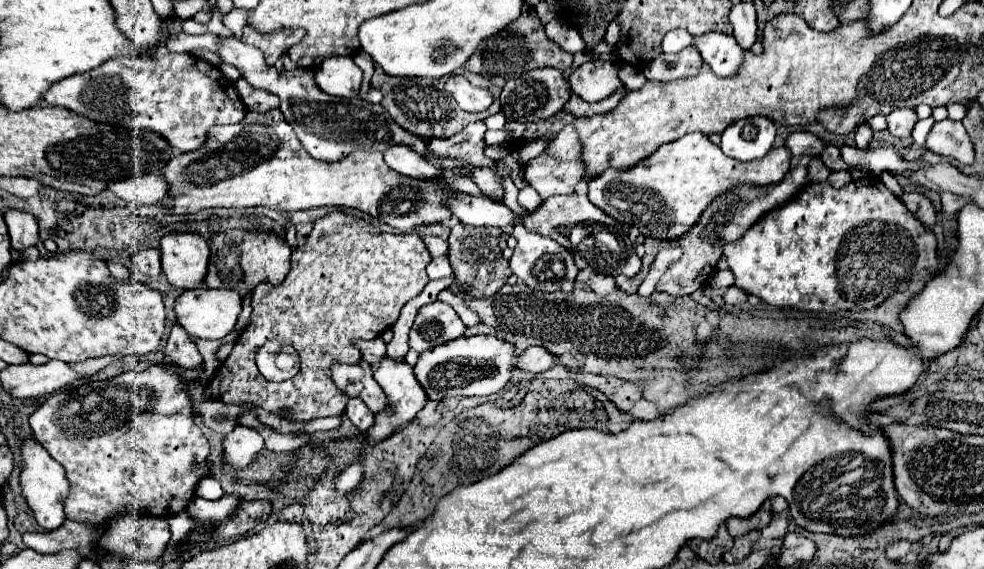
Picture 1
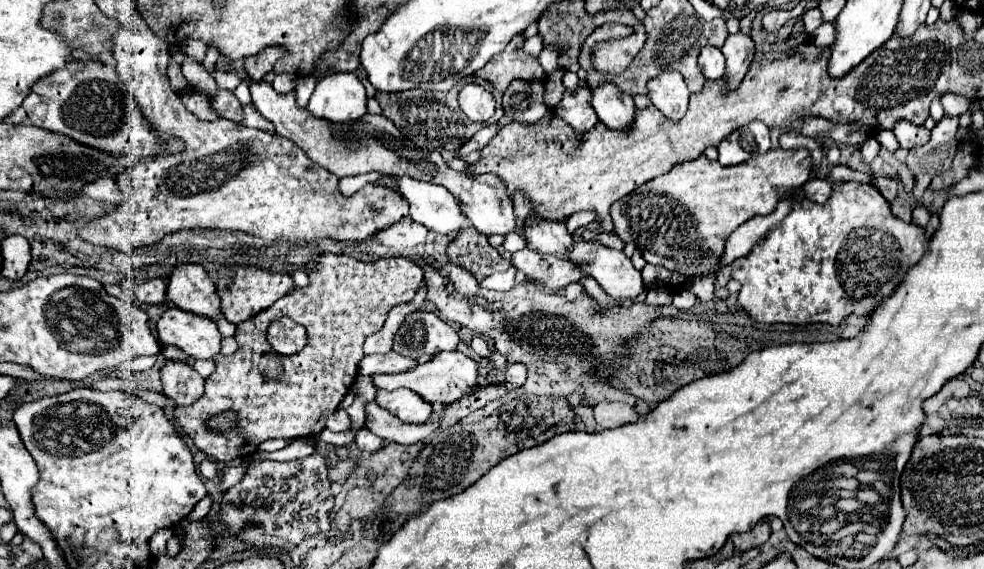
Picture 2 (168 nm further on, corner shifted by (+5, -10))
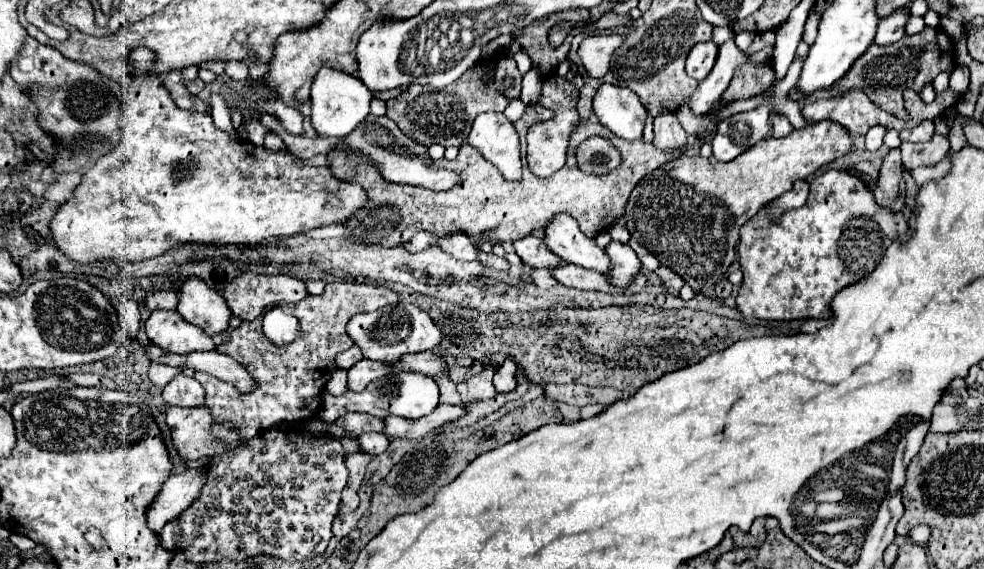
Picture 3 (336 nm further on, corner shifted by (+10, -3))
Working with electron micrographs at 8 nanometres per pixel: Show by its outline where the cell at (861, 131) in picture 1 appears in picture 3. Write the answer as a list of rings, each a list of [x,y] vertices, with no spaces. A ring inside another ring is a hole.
[[[872,126],[872,128],[868,130],[868,134],[864,136],[864,138],[866,138],[866,148],[868,148],[870,152],[878,150],[878,148],[882,146],[884,134],[886,134],[886,128],[884,128],[884,126]]]

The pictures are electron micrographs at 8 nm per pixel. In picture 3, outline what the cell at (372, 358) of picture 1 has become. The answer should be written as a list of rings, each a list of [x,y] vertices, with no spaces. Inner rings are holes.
[[[416,352],[416,354],[404,354],[400,358],[400,366],[408,368],[412,372],[420,372],[432,378],[446,376],[446,366],[440,362],[440,358],[434,352]]]

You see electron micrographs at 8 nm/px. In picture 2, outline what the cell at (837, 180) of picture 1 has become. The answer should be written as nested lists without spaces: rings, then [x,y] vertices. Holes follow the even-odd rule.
[[[809,179],[805,185],[803,185],[803,193],[809,201],[815,201],[815,203],[823,203],[829,199],[831,195],[831,183],[825,181],[825,179]]]

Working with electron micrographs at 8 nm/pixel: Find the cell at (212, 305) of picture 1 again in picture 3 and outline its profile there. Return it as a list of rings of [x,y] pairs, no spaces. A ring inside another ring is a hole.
[[[154,310],[146,320],[146,336],[152,344],[176,354],[214,350],[212,338],[200,326],[186,322],[176,310]]]

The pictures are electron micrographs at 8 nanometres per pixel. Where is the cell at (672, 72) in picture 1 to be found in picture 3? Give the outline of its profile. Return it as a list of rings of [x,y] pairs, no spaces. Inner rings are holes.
[[[662,110],[654,118],[654,146],[660,146],[660,150],[674,150],[682,148],[686,144],[688,134],[680,126],[674,110]]]

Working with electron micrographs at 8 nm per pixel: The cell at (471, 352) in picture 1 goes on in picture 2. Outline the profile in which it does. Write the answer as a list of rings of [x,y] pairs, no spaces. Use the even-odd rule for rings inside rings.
[[[445,351],[445,353],[437,353],[433,355],[433,359],[429,363],[423,363],[411,371],[399,373],[399,375],[391,375],[391,373],[375,373],[371,375],[373,379],[373,387],[375,389],[385,389],[385,391],[393,391],[397,387],[407,387],[411,391],[415,391],[417,395],[421,395],[425,401],[429,403],[453,403],[459,401],[467,395],[471,395],[475,391],[477,385],[477,363],[459,353],[459,351]]]

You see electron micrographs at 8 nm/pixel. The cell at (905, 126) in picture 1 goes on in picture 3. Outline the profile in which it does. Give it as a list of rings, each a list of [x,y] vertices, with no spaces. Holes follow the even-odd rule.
[[[924,120],[924,122],[920,122],[920,124],[914,126],[914,128],[904,128],[904,130],[900,130],[900,138],[902,138],[902,140],[910,140],[910,142],[926,142],[926,140],[932,138],[932,134],[934,134],[934,124],[932,124],[932,120]]]

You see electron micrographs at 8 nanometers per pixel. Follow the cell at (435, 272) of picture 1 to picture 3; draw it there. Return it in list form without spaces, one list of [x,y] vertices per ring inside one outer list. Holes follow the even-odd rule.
[[[346,350],[342,354],[338,354],[338,368],[352,368],[356,362],[362,360],[362,350]]]

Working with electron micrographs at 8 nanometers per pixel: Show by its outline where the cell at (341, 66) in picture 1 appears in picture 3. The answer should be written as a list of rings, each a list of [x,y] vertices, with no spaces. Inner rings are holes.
[[[322,68],[312,84],[310,94],[312,126],[320,136],[346,136],[358,126],[358,122],[366,118],[366,114],[370,112],[370,100],[372,94],[362,80],[352,74],[344,74],[342,70]]]

